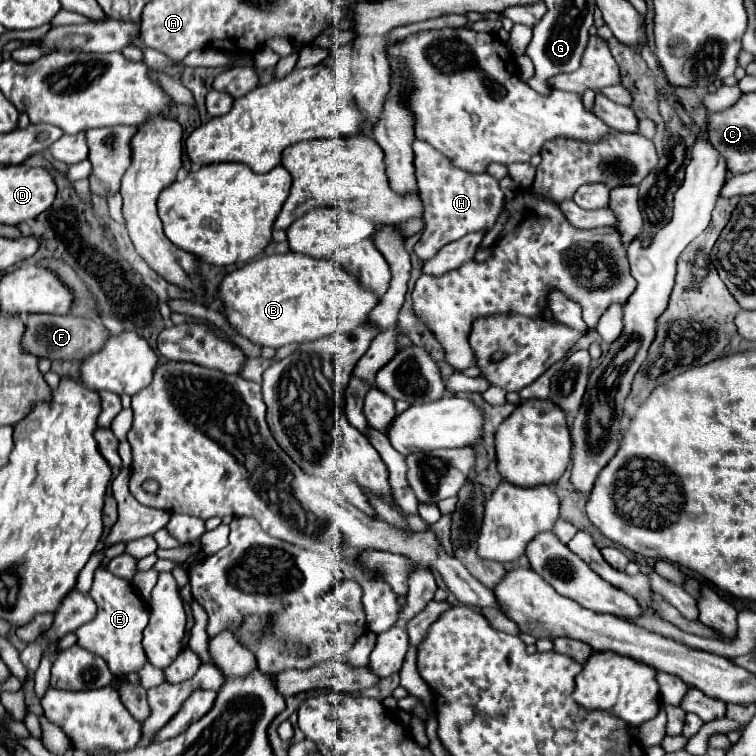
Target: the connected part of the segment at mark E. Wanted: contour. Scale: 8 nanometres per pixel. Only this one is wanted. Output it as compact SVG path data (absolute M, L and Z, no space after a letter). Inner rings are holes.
M103 567L95 571L95 581L89 595L97 603L97 615L93 621L85 623L83 627L75 631L79 637L79 645L103 657L105 663L109 665L109 671L115 677L123 677L131 671L139 671L147 663L147 657L141 645L141 633L149 621L147 603L143 603L135 595L131 581L115 577L113 573L109 573L109 569L103 569Z

